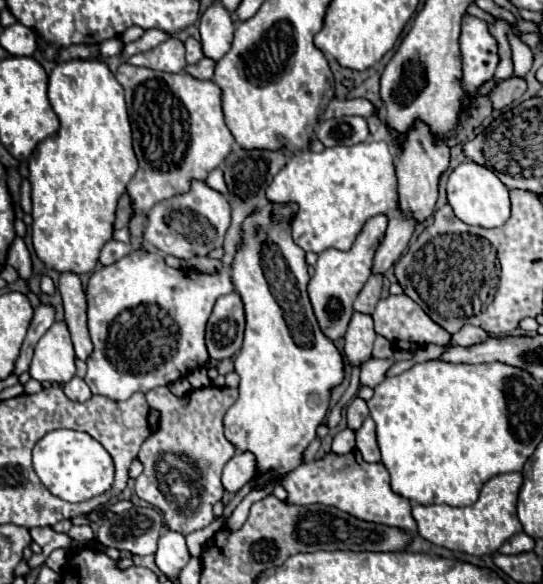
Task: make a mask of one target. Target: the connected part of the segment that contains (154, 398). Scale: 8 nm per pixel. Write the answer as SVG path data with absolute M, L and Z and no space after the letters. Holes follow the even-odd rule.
M217 386L215 388L199 388L199 390L189 392L183 398L177 398L177 396L173 396L169 392L169 388L153 388L145 396L147 396L149 406L161 412L161 418L159 418L157 432L151 434L141 446L139 460L143 462L145 468L143 468L141 476L137 478L135 490L137 490L137 496L141 500L149 502L151 506L155 506L155 508L159 508L163 512L163 524L169 530L175 530L175 532L187 536L187 534L191 534L195 530L201 530L201 528L209 526L215 520L211 508L213 508L215 502L221 500L221 496L225 492L225 488L221 484L221 470L233 458L233 454L237 450L223 434L223 416L227 412L227 408L235 404L237 390L235 388L227 388L227 386L223 386L223 388L217 388ZM167 452L179 454L179 456L187 456L189 460L193 460L195 468L201 472L201 484L203 484L201 504L199 504L199 508L195 512L191 512L191 516L181 514L175 506L171 506L171 502L159 490L155 464L161 458L161 454L167 454Z

